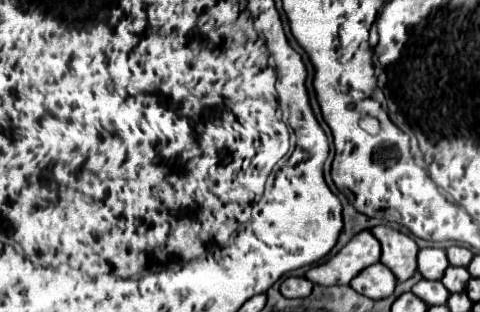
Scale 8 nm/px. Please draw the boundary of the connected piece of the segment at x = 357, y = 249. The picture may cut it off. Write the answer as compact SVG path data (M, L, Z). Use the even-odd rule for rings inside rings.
M370 231L354 235L346 247L342 247L328 261L312 267L306 277L318 285L350 283L362 269L380 261L380 241Z

